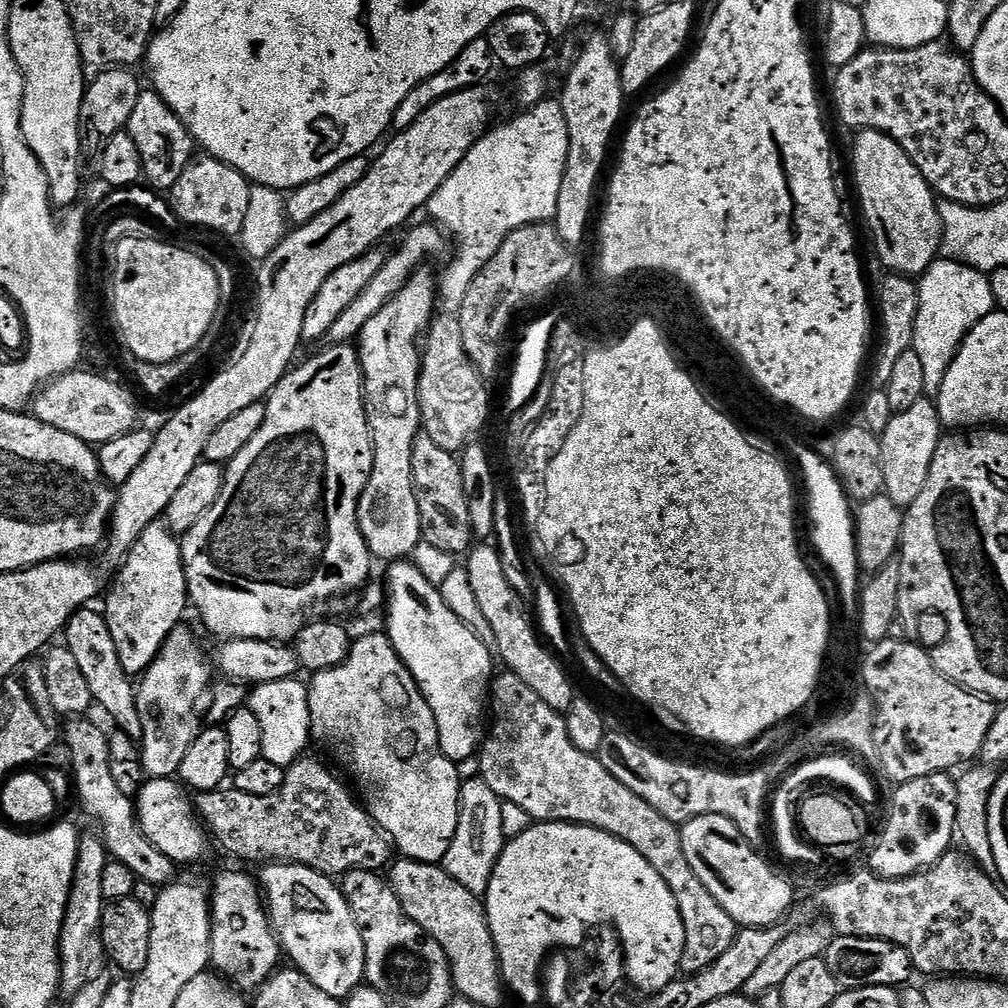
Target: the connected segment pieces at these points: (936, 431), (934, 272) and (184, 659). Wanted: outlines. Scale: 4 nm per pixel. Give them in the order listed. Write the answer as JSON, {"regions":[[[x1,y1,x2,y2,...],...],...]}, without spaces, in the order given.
{"regions":[[[925,398,914,402,914,406,910,406,910,410,895,413,890,426,886,426,886,430,879,438,882,450,883,495,888,496,890,502,897,504,901,510,906,510,912,505,914,498,918,498,918,494,922,494,922,486,926,486,926,474,930,474,930,462,934,462,934,454,942,439,942,425,935,403,931,399]],[[937,258,919,277,917,296,919,310,914,322,911,351,916,352,922,361,925,397,935,398,963,340,978,322,995,309,993,291,985,273,955,260]],[[181,626,176,628,168,637,166,642,162,646,162,650,156,655,155,660,151,661,147,665,148,668,144,672,144,677,138,680,138,687,136,688,136,705,138,706,138,718,142,718,142,743,139,745,140,749,140,761,143,764,143,770,149,777,152,778,172,778,177,775,182,766,182,758,186,758,186,750,190,750,192,740,195,738,198,731,198,725,196,725,196,719,198,720,198,713,196,710,196,703,202,698,202,694,209,691,210,683,208,679,211,678,212,672,208,669,208,660,204,657,204,652,200,649,200,644,196,641,196,636,191,632,187,626]]]}

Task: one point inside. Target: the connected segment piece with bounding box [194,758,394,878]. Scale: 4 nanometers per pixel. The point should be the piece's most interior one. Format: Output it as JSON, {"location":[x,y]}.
{"location":[312,819]}

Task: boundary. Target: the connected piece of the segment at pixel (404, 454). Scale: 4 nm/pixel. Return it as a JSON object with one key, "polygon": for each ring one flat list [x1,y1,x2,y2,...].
{"polygon":[[423,270,413,273,411,279,396,292,394,298,390,298,390,302,386,302,386,306,382,306,382,310,378,310,378,314,374,314,366,322,358,337,360,369,364,375,364,409,374,446,374,466,368,475,368,484,360,495,358,522,368,543,368,549,372,551,377,561,395,562,411,557,411,552,422,544,418,502,412,481,412,455,414,442,422,432,418,402,422,341,428,331,428,325,434,319,434,313,437,311,435,308,438,308,437,277,435,275,432,277]]}

